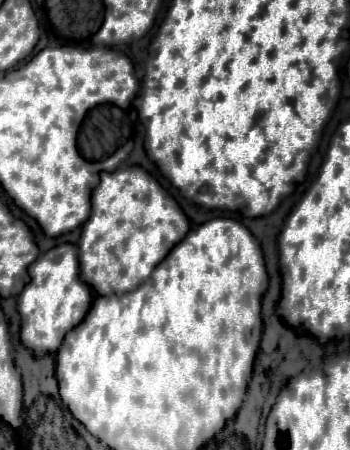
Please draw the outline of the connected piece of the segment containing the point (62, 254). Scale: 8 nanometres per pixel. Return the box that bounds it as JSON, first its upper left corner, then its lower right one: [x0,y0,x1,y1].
[18,245,92,357]

